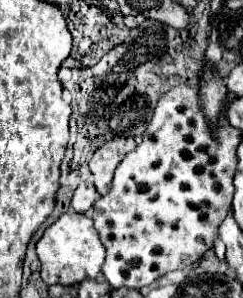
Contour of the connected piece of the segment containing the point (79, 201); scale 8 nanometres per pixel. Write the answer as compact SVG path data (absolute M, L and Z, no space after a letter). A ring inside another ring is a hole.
M80 185L76 191L74 191L74 197L72 197L72 209L76 211L76 213L86 213L86 211L90 211L90 207L94 205L94 201L98 199L100 195L94 191L94 189L86 189L86 185Z

